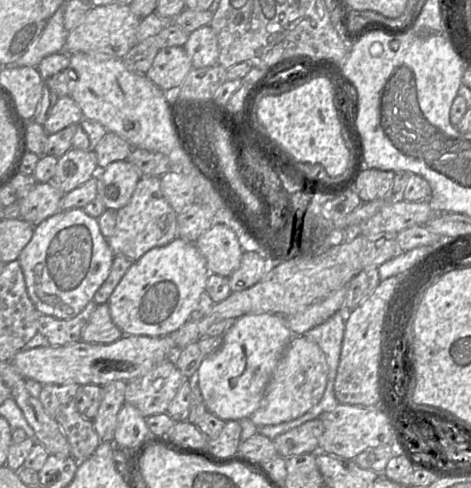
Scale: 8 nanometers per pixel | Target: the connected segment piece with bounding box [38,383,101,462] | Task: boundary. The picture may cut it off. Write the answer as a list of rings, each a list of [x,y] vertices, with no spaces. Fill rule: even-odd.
[[[43,385],[39,401],[45,411],[60,425],[66,436],[71,456],[78,462],[90,457],[100,445],[93,420],[83,417],[76,407],[76,395],[80,385]]]

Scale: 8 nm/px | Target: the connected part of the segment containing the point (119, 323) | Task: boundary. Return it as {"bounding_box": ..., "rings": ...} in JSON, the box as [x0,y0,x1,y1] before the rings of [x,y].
{"bounding_box":[108,237,209,337],"rings":[[[176,237],[166,246],[155,247],[134,261],[108,299],[110,316],[123,335],[162,337],[181,328],[197,308],[201,294],[206,291],[209,270],[196,245]]]}

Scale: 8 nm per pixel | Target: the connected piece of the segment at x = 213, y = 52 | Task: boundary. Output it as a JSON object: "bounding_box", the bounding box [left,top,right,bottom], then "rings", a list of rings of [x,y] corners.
{"bounding_box":[183,25,218,68],"rings":[[[210,25],[200,27],[190,33],[183,48],[193,68],[205,68],[218,64],[218,41]]]}

